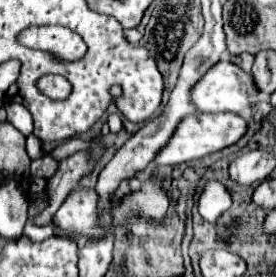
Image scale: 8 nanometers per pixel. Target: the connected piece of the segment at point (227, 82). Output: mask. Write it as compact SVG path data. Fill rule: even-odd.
M223 59L195 85L193 101L199 111L243 113L251 107L251 95L259 93L255 81L239 65Z

